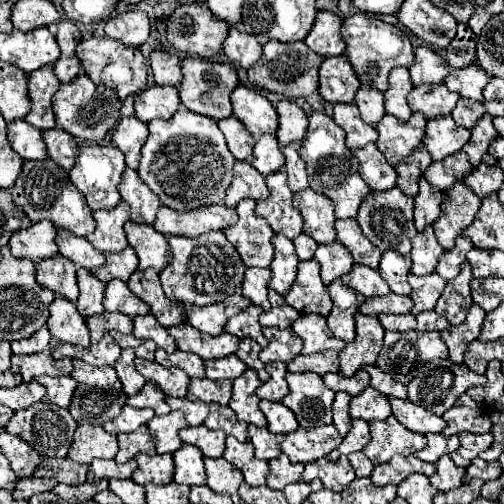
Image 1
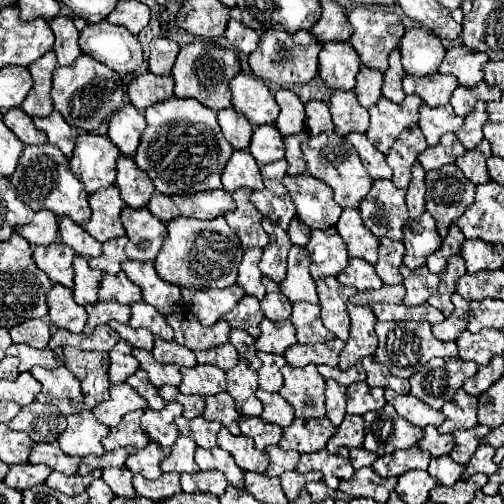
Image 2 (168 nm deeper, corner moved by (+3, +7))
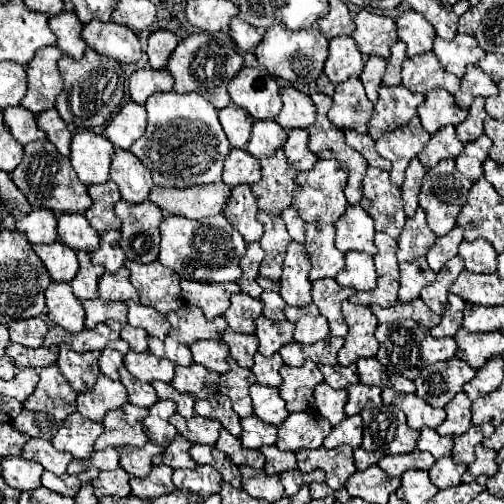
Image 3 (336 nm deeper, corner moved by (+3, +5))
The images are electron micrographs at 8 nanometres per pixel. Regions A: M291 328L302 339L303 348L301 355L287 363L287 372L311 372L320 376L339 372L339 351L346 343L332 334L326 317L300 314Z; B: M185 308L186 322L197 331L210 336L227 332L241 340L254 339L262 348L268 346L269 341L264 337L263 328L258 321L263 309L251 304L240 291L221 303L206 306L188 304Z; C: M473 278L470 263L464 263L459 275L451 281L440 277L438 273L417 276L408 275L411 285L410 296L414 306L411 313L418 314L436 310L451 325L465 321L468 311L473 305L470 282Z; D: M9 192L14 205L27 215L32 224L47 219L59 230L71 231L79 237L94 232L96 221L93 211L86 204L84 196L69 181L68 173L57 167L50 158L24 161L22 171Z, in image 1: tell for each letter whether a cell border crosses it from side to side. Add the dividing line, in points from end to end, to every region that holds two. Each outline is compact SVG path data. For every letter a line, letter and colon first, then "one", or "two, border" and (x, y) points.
A: two, border (338, 352), (332, 348), (310, 354), (301, 354)
B: two, border (250, 303), (224, 324), (224, 331)
C: two, border (447, 281), (435, 302), (435, 309)
D: one

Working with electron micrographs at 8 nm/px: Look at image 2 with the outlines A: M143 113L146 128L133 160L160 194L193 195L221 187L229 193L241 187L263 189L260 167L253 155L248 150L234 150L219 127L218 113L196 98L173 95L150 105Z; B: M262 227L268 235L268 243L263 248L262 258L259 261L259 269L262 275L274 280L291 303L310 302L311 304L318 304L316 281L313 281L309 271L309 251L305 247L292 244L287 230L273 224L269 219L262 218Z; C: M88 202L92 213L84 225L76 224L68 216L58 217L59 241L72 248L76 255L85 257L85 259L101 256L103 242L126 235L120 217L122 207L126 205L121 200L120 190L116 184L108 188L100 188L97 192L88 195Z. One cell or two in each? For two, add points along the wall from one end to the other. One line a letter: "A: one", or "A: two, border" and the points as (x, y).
A: two, border (234, 150), (221, 172), (220, 181), (222, 186)
B: two, border (293, 244), (288, 250), (285, 261), (284, 278), (278, 285)
C: two, border (84, 225), (86, 231), (102, 242)

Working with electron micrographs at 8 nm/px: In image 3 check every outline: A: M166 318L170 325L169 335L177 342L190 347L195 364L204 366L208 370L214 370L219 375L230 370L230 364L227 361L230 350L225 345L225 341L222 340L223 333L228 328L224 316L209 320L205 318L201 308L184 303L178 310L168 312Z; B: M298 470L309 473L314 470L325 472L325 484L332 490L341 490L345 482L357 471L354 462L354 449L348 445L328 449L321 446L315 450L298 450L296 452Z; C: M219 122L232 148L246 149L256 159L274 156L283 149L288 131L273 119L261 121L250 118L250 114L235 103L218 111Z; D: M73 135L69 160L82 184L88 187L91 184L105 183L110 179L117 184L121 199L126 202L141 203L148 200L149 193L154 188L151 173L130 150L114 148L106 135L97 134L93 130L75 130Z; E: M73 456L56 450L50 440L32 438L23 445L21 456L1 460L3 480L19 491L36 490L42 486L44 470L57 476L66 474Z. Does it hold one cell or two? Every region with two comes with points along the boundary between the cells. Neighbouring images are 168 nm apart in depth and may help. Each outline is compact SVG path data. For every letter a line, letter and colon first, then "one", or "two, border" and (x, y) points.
A: two, border (221, 339), (201, 339), (195, 341), (190, 347)
B: one
C: two, border (254, 120), (250, 134), (246, 147)
D: two, border (116, 149), (111, 157), (110, 178)
E: two, border (20, 456), (36, 461), (44, 469)

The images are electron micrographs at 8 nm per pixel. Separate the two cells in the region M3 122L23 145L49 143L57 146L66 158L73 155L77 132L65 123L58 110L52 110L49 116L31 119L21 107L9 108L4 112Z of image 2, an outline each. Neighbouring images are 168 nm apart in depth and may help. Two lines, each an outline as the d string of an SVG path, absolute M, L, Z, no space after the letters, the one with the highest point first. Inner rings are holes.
M21 107L9 108L7 112L4 112L3 122L13 132L14 136L23 142L23 145L48 143L45 132L35 127L31 116L26 114Z
M52 110L49 116L36 117L32 120L35 127L45 132L48 143L57 146L65 157L70 159L75 148L77 132L65 123L61 113L58 110Z

